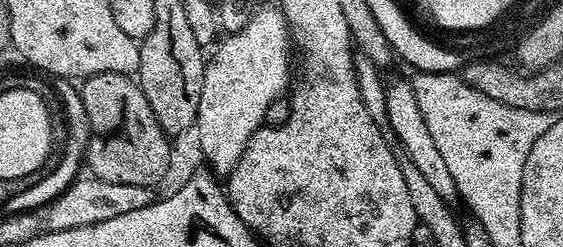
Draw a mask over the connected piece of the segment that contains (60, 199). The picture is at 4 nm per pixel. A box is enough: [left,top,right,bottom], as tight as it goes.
[43,174,155,231]

